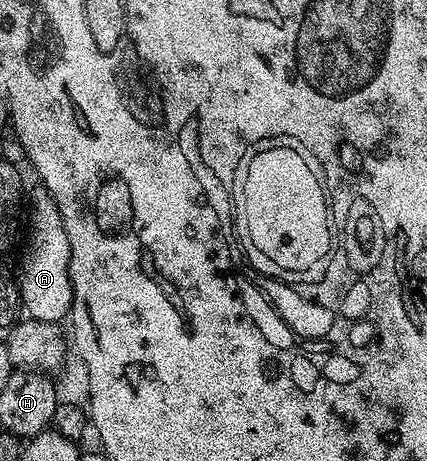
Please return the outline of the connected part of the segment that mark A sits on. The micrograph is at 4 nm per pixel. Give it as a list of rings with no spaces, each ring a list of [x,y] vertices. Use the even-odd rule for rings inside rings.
[[[37,187],[31,190],[30,205],[32,210],[27,210],[26,221],[32,224],[32,230],[28,233],[28,250],[24,253],[24,262],[18,272],[18,284],[20,287],[20,303],[23,312],[34,321],[50,321],[60,323],[71,314],[72,311],[72,280],[70,279],[70,239],[66,236],[66,227],[62,223],[62,211],[58,211],[58,203],[48,193],[47,189]]]

